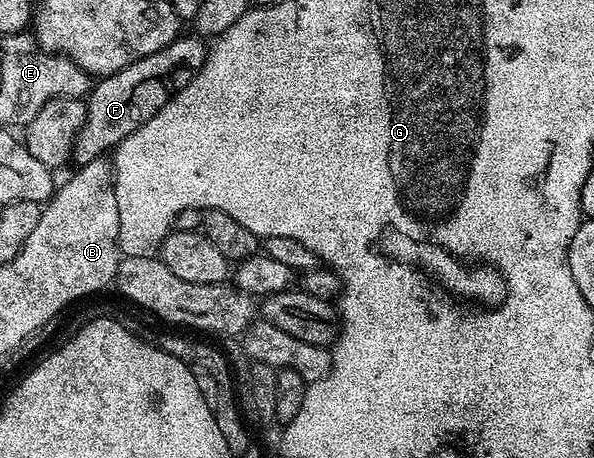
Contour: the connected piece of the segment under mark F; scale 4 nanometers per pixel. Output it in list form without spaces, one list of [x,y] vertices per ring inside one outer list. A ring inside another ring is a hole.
[[[190,33],[187,39],[179,37],[172,45],[120,69],[115,75],[99,78],[86,99],[86,120],[74,142],[73,162],[90,163],[113,152],[118,144],[151,119],[171,95],[179,95],[206,61],[208,47],[201,42],[205,43],[197,34]]]

